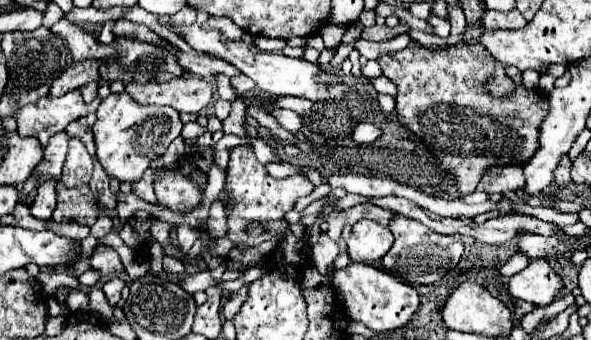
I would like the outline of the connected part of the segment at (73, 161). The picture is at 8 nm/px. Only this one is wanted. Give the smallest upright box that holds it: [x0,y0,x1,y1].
[61,137,93,187]

